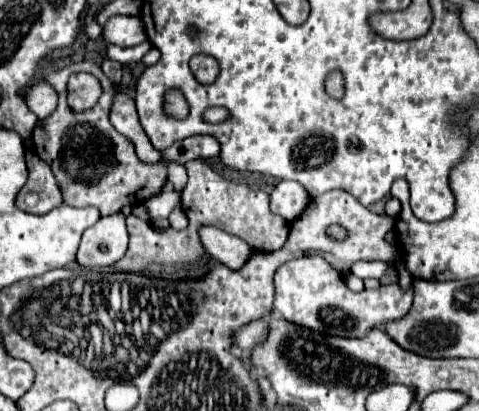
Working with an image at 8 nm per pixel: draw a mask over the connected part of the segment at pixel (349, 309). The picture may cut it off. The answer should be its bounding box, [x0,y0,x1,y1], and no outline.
[274,258,412,338]

